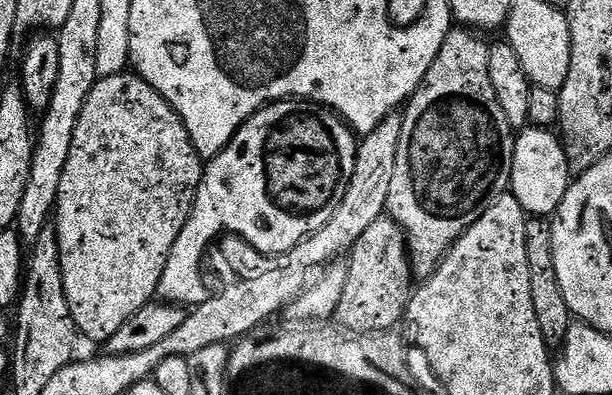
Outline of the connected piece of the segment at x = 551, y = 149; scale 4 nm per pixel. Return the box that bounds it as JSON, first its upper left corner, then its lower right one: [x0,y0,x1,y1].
[509,125,573,216]

